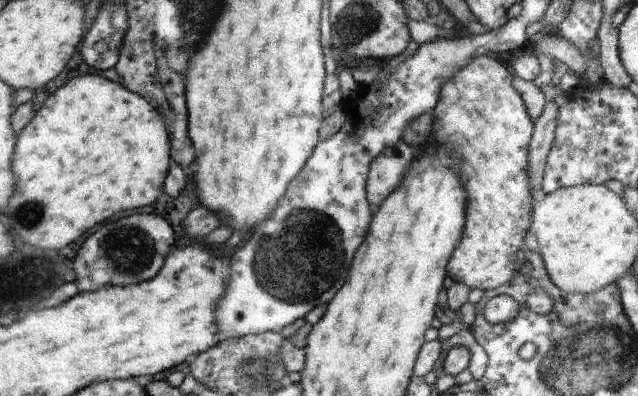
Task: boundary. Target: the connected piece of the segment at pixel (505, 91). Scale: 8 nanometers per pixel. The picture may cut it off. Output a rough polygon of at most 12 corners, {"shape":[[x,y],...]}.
{"shape":[[473,58],[432,130],[460,156],[468,230],[448,276],[518,272],[532,118],[510,70]]}

